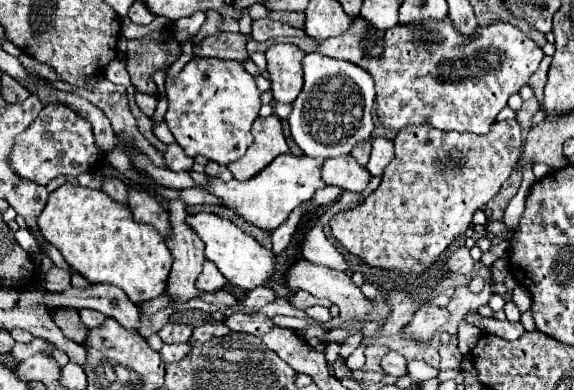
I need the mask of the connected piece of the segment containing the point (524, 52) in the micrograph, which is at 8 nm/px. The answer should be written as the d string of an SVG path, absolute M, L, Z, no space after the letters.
M355 17L351 27L343 35L323 39L323 43L315 43L321 55L351 61L371 73L377 91L377 119L383 127L393 131L401 131L409 125L429 123L443 131L485 135L495 123L497 113L507 107L509 95L527 85L529 77L537 71L543 59L543 51L511 23L491 23L487 27L477 27L477 35L467 37L453 31L453 23L449 17L439 21L427 19L427 23L399 23L387 31L377 31L375 27L371 27L371 23L367 23L367 19Z

